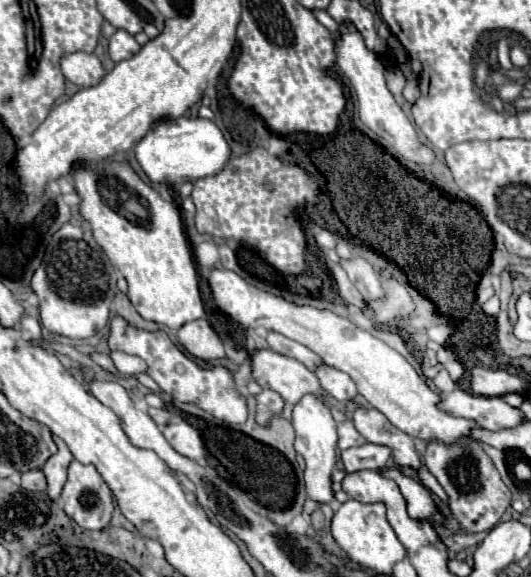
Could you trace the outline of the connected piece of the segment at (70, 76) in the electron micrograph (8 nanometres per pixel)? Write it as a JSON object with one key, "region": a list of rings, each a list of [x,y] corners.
{"region":[[[89,52],[63,54],[59,60],[59,66],[61,66],[65,80],[69,80],[81,88],[97,84],[103,76],[103,66],[101,66],[99,58]]]}

